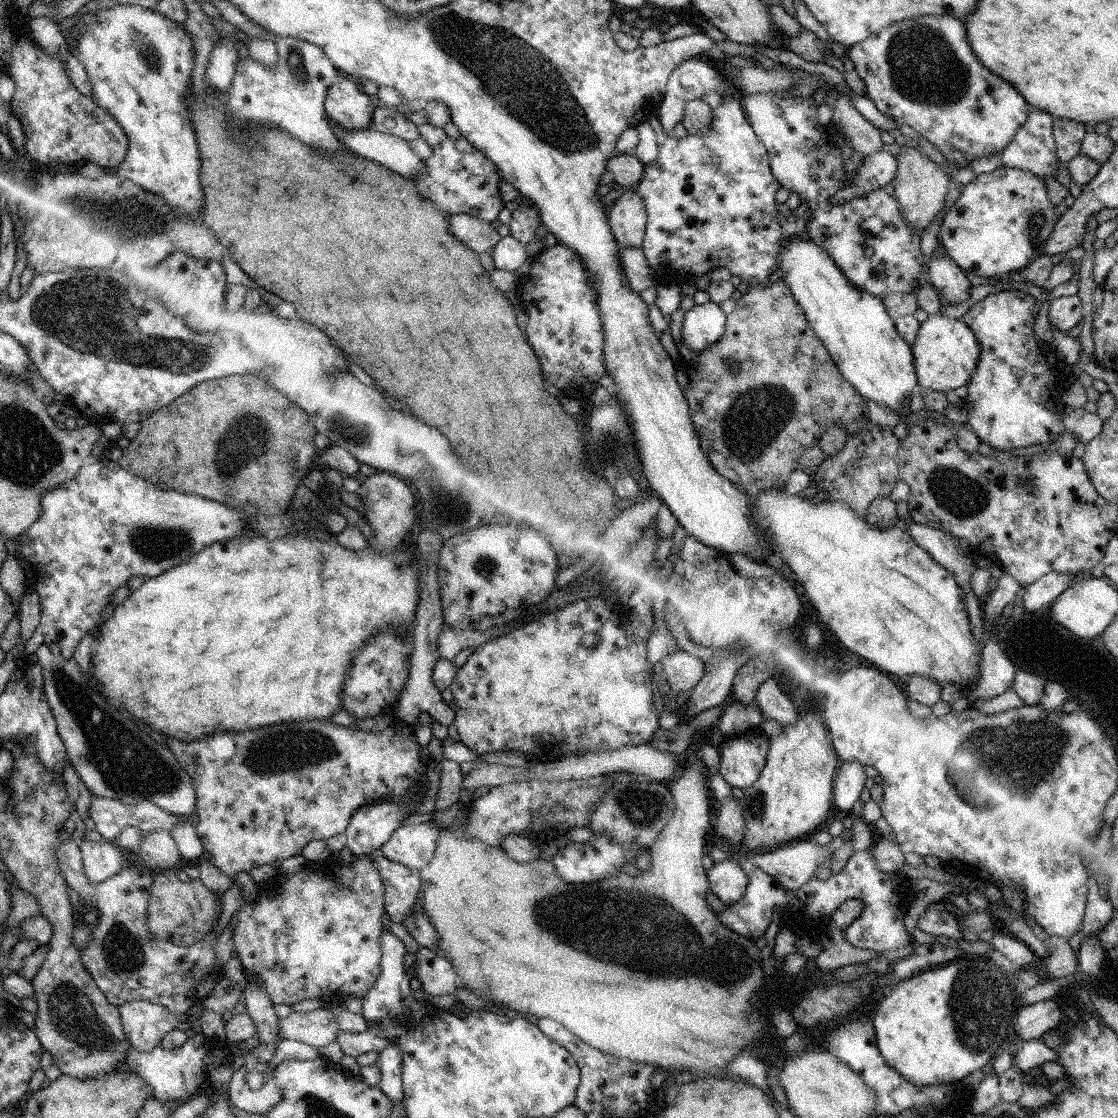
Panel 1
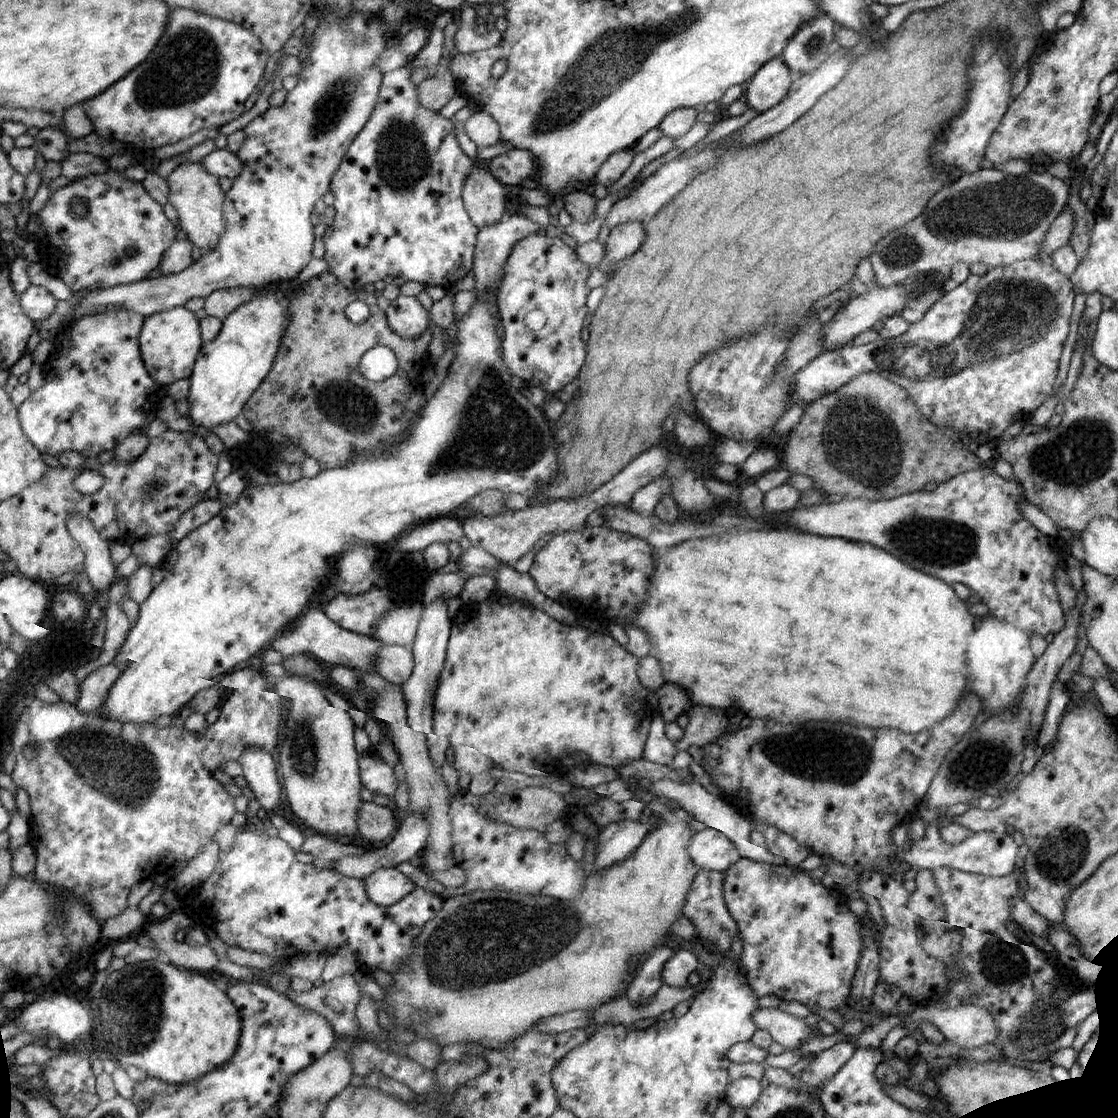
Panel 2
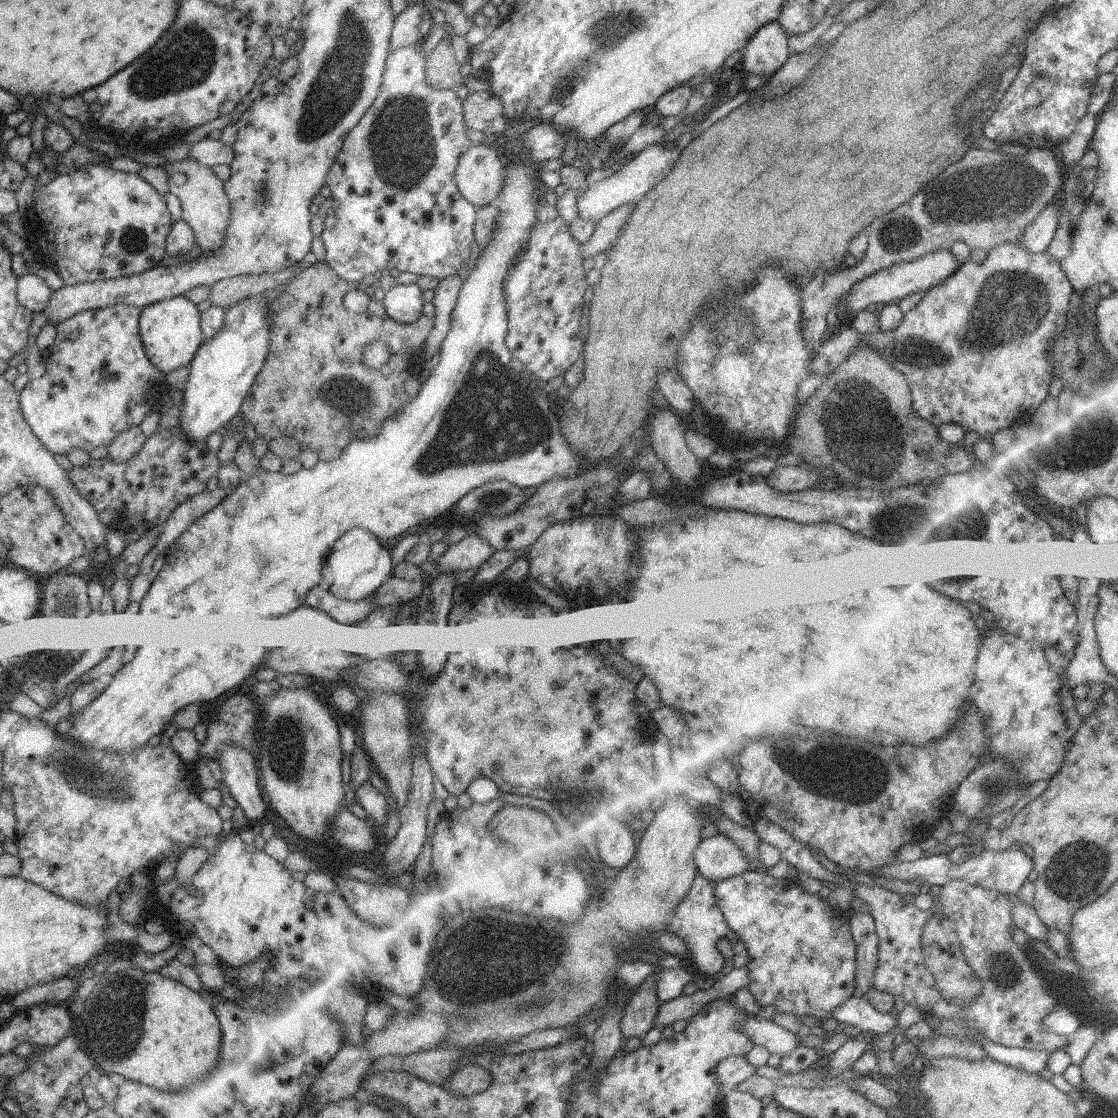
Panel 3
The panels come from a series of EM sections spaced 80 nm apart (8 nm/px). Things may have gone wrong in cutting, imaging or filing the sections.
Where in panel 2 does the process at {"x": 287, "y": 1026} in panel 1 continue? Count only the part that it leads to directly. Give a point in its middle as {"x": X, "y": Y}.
{"x": 789, "y": 1032}

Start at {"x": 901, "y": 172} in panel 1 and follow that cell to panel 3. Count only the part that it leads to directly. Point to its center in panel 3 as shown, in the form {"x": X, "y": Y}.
{"x": 205, "y": 206}

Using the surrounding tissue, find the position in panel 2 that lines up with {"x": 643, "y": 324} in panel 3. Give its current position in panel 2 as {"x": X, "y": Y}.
{"x": 644, "y": 348}

